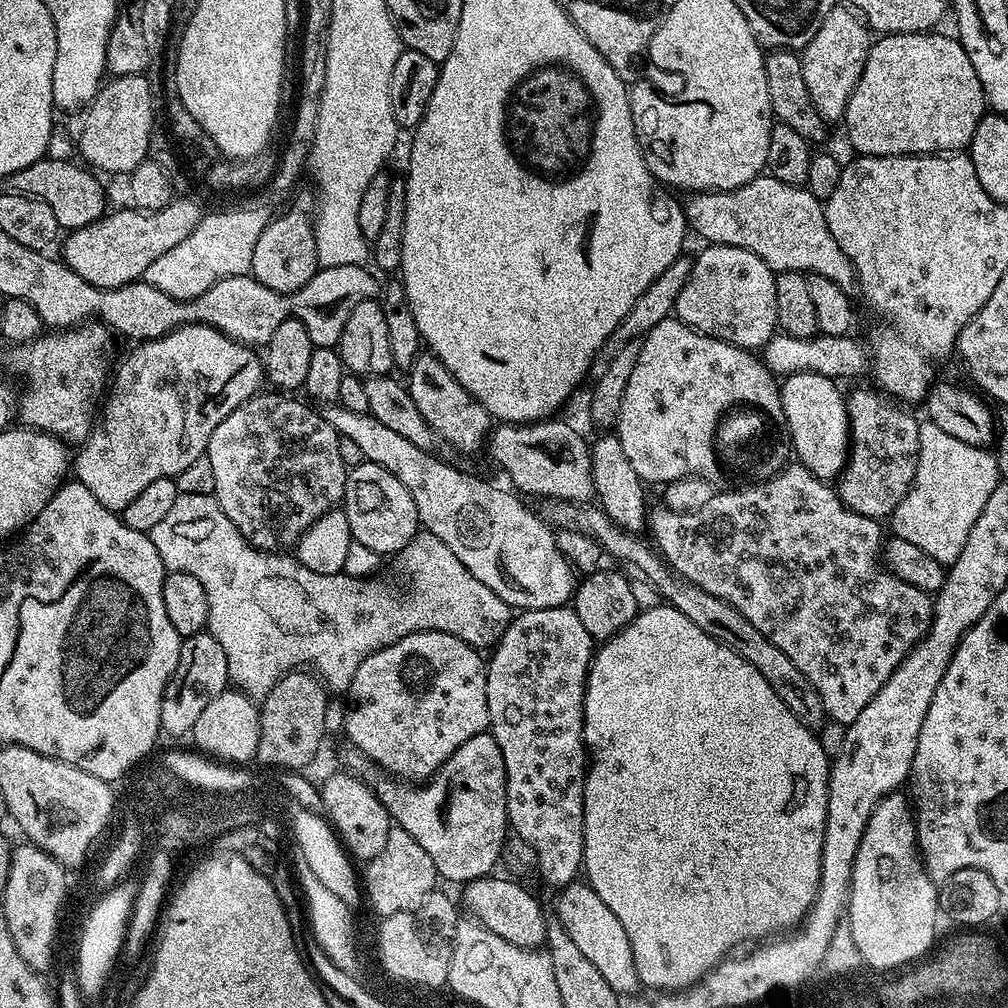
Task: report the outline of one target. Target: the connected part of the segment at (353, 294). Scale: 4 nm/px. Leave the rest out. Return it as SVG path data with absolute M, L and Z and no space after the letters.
M365 265L334 266L317 269L306 286L297 289L291 297L291 313L306 326L315 348L336 348L351 311L359 302L375 299L381 292L380 282L368 272Z

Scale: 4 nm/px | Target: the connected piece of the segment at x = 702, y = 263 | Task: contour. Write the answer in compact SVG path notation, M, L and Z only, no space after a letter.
M708 244L700 253L695 253L690 274L682 286L682 292L678 294L675 319L704 336L713 336L739 348L763 349L764 345L778 332L776 277L777 273L773 272L770 266L766 266L766 262L758 258L758 254L750 254L750 250L742 250L738 246L725 244Z

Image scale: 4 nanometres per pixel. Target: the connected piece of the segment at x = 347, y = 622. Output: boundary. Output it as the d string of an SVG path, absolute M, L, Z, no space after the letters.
M173 511L166 514L158 526L154 526L150 535L154 550L158 550L168 572L194 574L194 578L202 582L208 603L206 631L218 638L218 643L222 645L228 663L228 679L244 695L257 702L263 701L287 672L293 669L304 670L309 666L322 677L329 693L347 693L358 666L373 650L390 646L395 640L415 632L445 632L457 636L471 648L488 650L499 642L514 619L513 609L502 602L502 598L498 598L490 586L482 586L482 582L478 582L478 578L474 578L474 574L470 574L470 570L458 562L454 550L450 550L442 538L434 538L434 534L429 532L417 532L413 540L395 557L401 574L408 576L408 588L412 591L409 596L399 600L391 596L382 585L371 584L368 580L356 577L368 576L382 564L380 555L374 550L366 550L366 546L355 542L350 546L350 554L346 554L344 563L344 572L347 574L314 574L306 570L306 566L302 566L295 555L281 554L279 551L261 552L259 548L252 547L238 526L230 522L230 518L223 514L215 515L179 516Z

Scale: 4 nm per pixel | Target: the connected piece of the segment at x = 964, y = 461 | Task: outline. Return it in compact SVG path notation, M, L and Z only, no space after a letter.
M924 422L920 425L918 434L918 462L914 482L902 498L902 502L893 510L890 517L892 523L891 531L898 538L906 538L906 542L914 542L930 558L938 563L950 566L962 554L962 546L966 546L966 538L970 538L970 530L974 530L974 522L978 522L978 514L982 514L982 506L990 494L994 494L996 485L1001 483L1000 467L996 464L996 457L987 447L979 448L970 446L966 442L958 442L954 434L946 434L946 430L938 430L931 422Z

